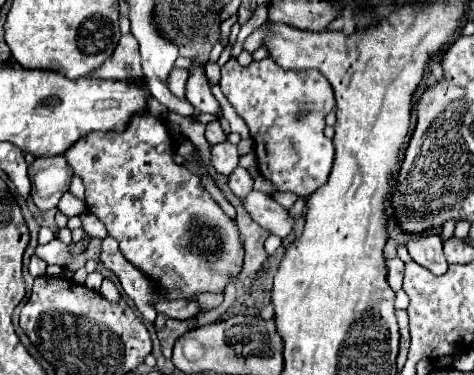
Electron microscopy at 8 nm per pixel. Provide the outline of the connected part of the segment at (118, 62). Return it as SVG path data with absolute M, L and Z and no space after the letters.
M133 34L121 36L115 52L93 72L87 74L87 78L99 78L99 80L125 80L135 82L143 86L143 70L139 60L139 44L133 38Z

